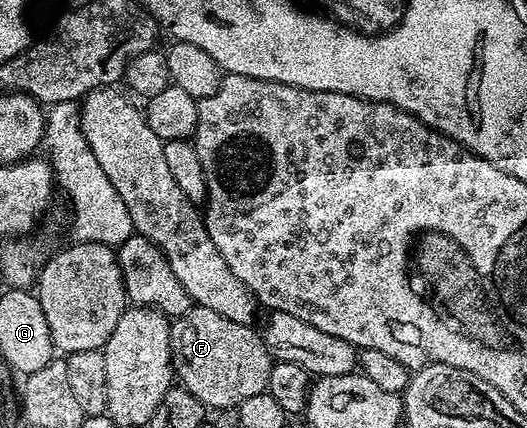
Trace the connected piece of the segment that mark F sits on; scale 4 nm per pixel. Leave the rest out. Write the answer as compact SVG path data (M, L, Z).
M192 306L170 324L174 374L180 386L210 410L234 410L244 400L267 391L273 359L262 334L254 326L234 323L211 308Z

